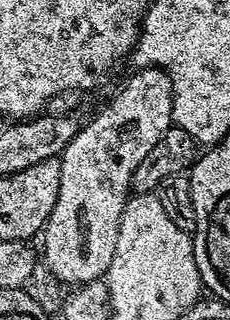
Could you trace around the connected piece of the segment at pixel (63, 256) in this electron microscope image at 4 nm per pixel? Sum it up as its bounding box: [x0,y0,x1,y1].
[39,68,173,286]

